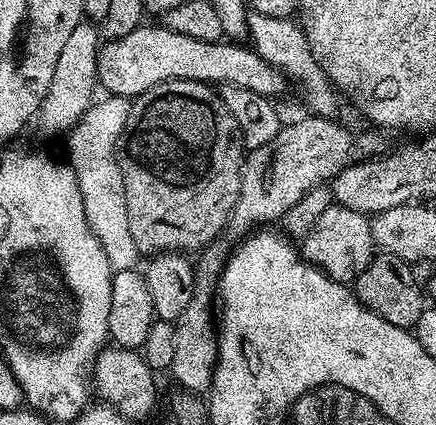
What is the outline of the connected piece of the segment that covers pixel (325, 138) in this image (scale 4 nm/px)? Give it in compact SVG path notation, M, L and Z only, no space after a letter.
M307 116L289 125L288 122L281 124L278 135L274 135L270 143L251 150L245 156L242 191L238 191L238 203L234 203L234 211L228 220L227 236L240 239L257 227L267 226L264 225L267 221L279 222L286 211L306 195L306 191L331 182L343 169L357 161L371 161L385 152L385 134L379 128L347 129L339 125L339 120L330 117Z

